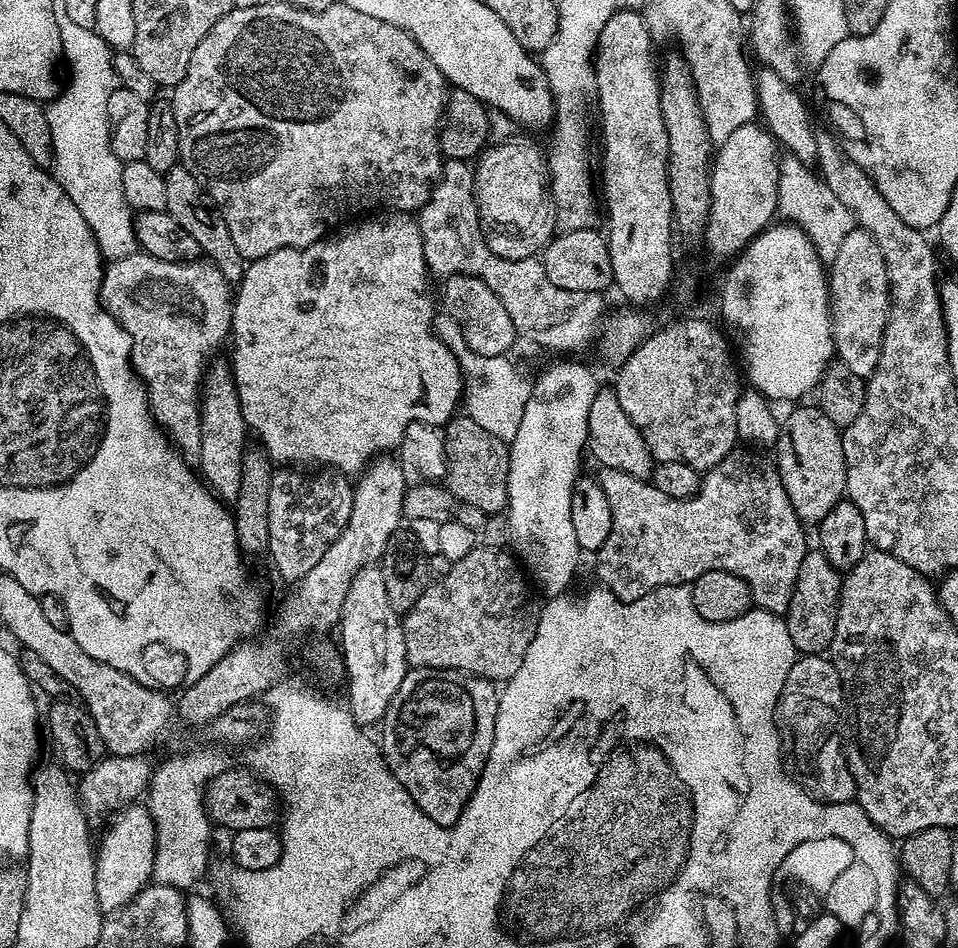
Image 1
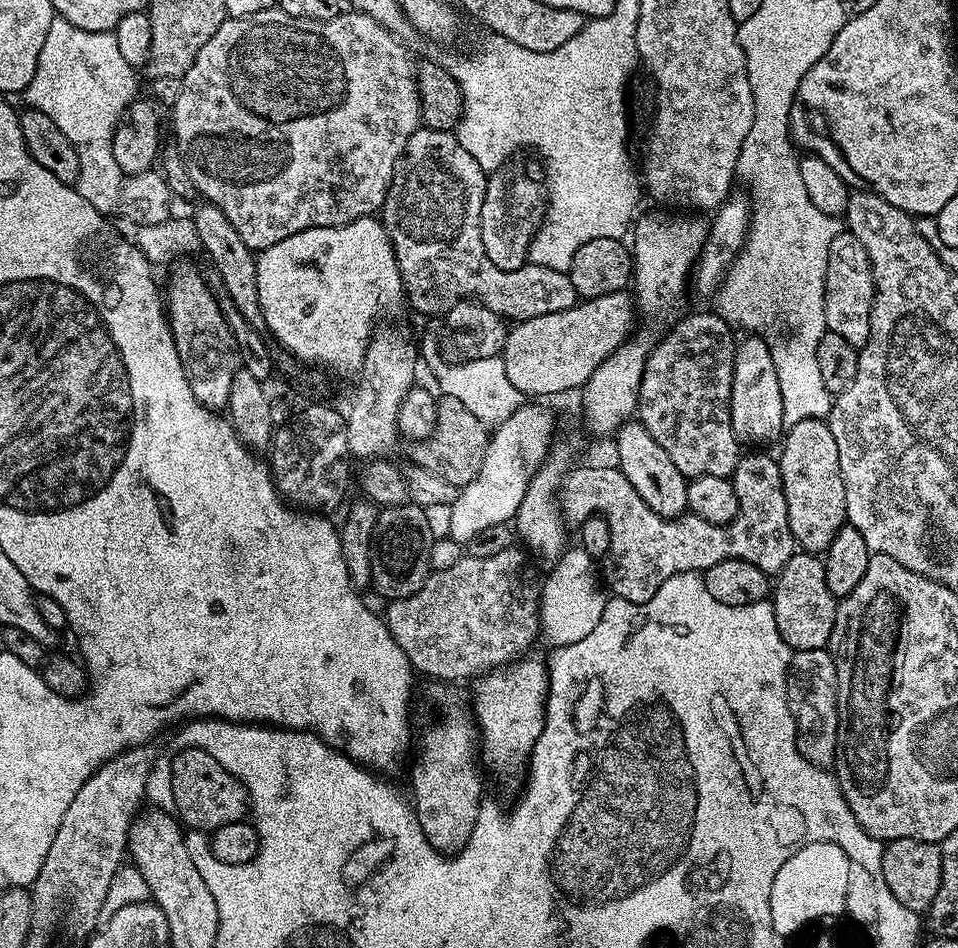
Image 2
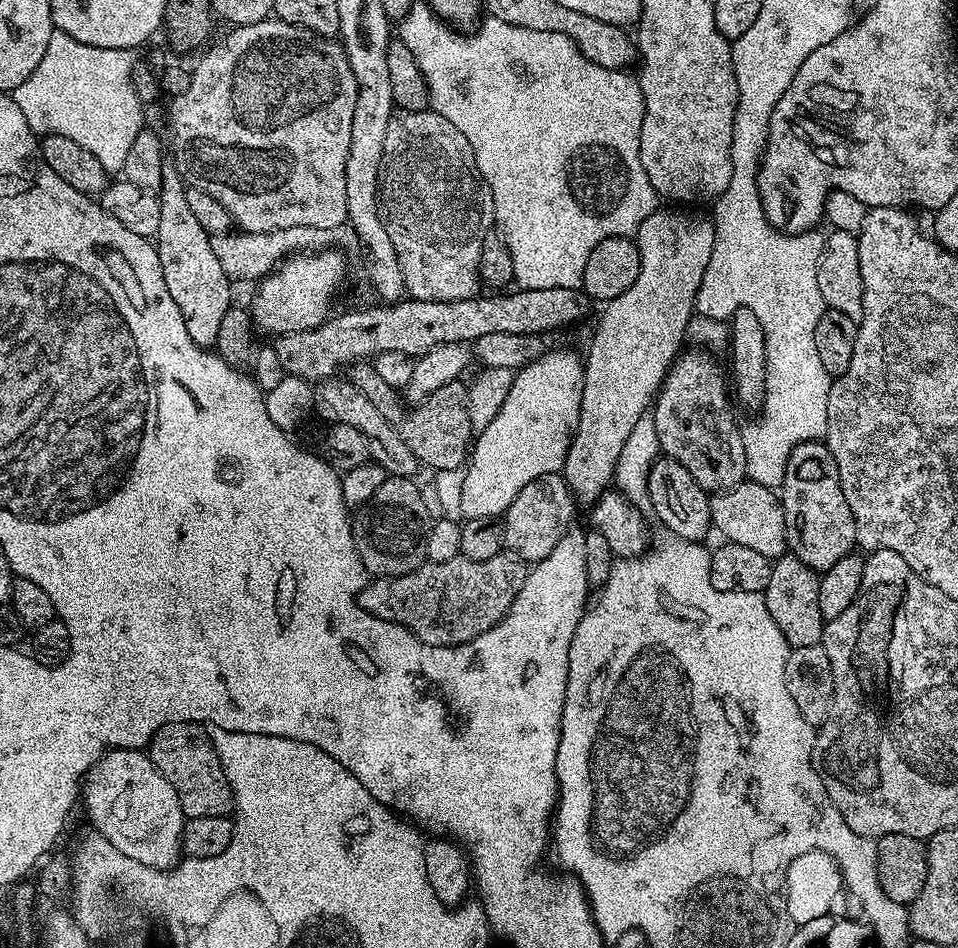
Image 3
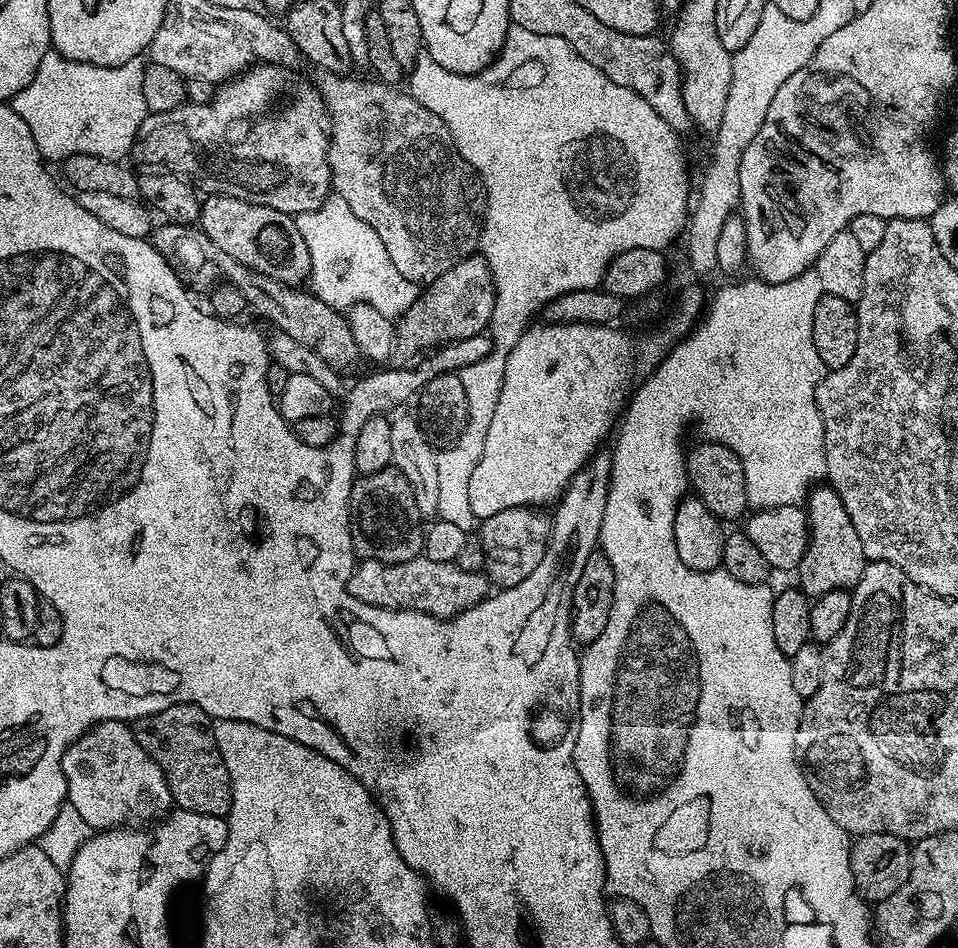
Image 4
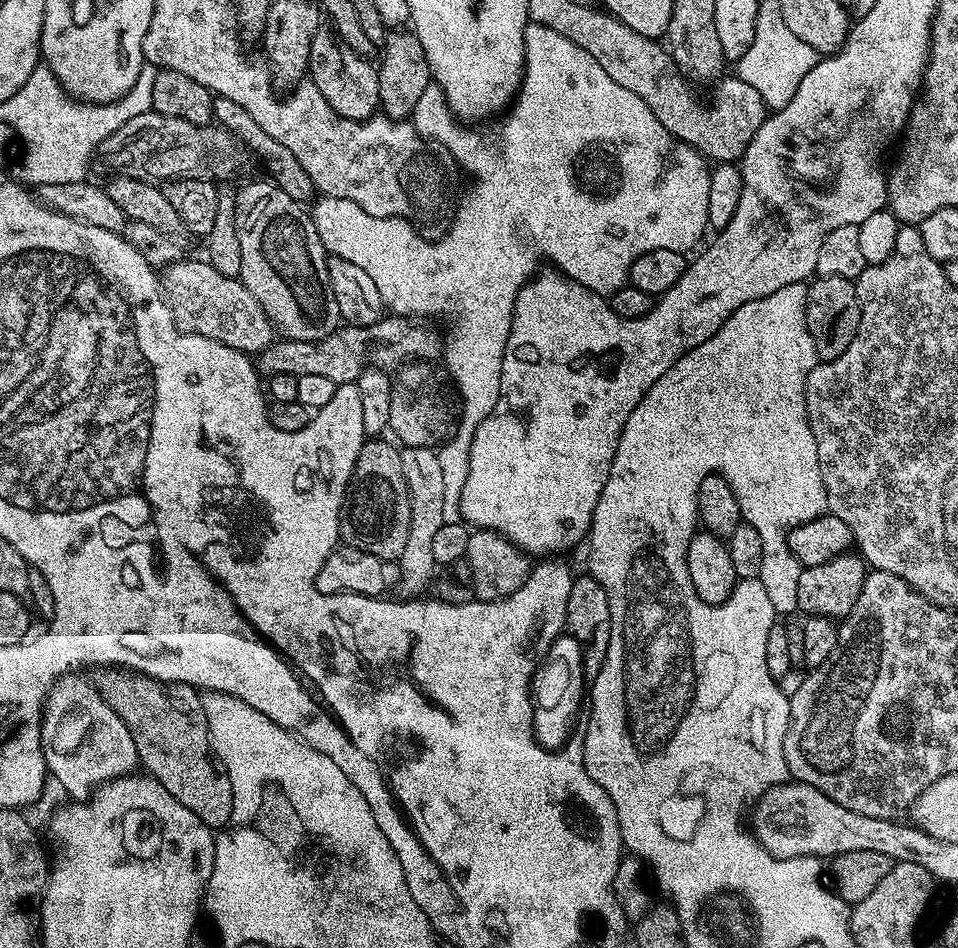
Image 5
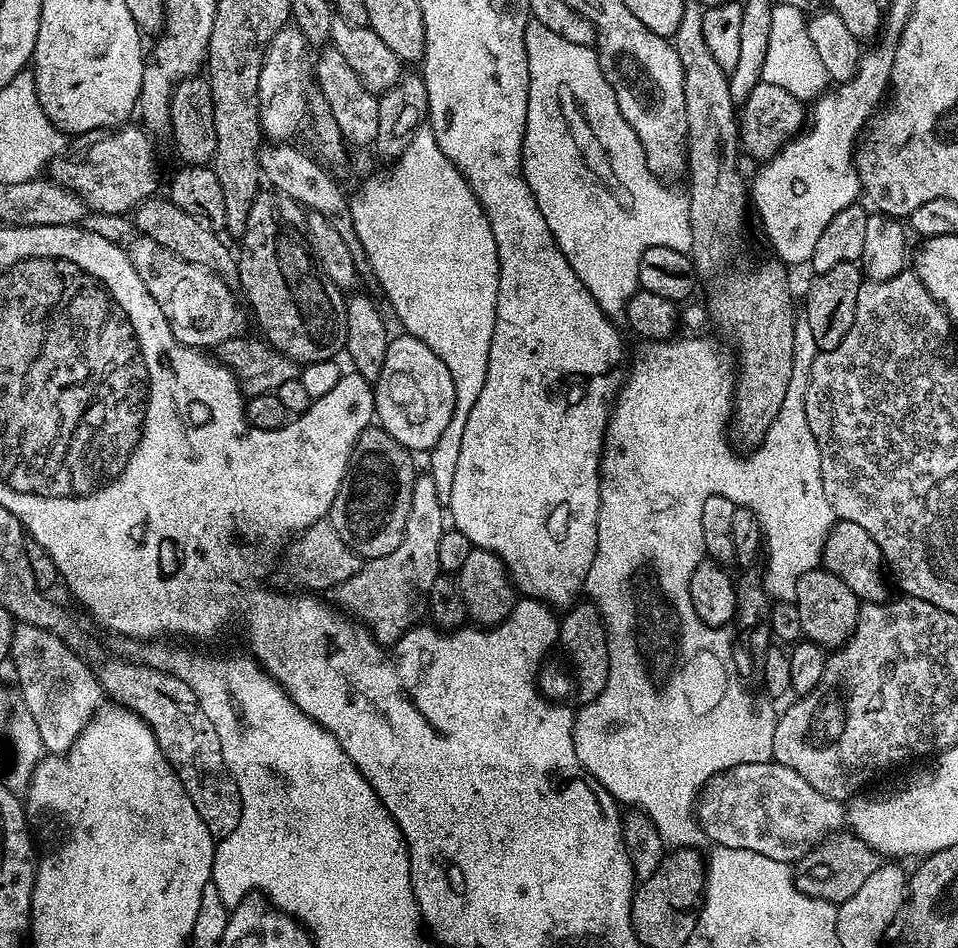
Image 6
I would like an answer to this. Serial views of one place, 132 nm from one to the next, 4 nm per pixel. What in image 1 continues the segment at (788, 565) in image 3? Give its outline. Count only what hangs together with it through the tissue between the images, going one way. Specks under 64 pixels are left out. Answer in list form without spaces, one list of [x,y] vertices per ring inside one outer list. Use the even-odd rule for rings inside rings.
[[[810,550],[798,566],[798,578],[794,582],[794,594],[788,603],[786,623],[792,645],[800,654],[820,654],[824,647],[833,643],[836,635],[836,611],[840,608],[841,573],[836,571],[824,553]]]

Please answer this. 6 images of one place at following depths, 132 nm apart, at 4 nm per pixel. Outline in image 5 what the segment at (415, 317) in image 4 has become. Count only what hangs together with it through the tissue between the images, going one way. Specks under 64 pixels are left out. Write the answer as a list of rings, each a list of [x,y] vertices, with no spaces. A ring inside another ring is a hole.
[[[389,315],[386,320],[388,324],[388,340],[380,341],[372,337],[372,328],[359,328],[357,324],[341,326],[336,331],[330,333],[326,338],[315,340],[314,342],[302,342],[301,340],[277,339],[267,349],[255,357],[254,363],[257,372],[261,377],[269,378],[278,374],[290,374],[297,377],[306,374],[319,374],[321,377],[330,378],[335,384],[355,384],[356,379],[364,373],[365,368],[378,367],[385,370],[396,370],[407,364],[409,361],[432,362],[441,355],[442,336],[432,328],[427,328],[427,323],[416,318],[406,316]]]

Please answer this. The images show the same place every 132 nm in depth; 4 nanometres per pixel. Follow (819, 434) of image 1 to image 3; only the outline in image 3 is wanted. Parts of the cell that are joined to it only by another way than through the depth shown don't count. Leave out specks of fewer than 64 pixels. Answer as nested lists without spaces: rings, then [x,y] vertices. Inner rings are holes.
[[[807,440],[795,448],[786,462],[784,483],[778,495],[791,555],[806,562],[806,566],[813,568],[817,574],[823,574],[834,566],[834,562],[853,555],[857,547],[854,514],[850,514],[850,502],[846,502],[846,494],[842,494],[838,466],[827,443]]]

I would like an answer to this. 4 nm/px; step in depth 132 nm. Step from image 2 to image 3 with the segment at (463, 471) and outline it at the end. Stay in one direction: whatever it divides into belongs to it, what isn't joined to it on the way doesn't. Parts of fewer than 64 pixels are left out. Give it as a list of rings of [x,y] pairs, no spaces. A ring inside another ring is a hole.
[[[360,362],[351,369],[350,381],[358,390],[370,398],[373,406],[398,430],[402,442],[410,446],[414,458],[421,465],[424,464],[431,470],[441,472],[442,470],[463,469],[470,456],[470,449],[474,443],[474,433],[470,422],[470,410],[468,409],[469,385],[455,380],[444,384],[440,389],[425,400],[422,404],[415,405],[412,412],[404,412],[405,401],[397,389],[392,388],[386,382],[382,382],[378,370],[371,363]]]

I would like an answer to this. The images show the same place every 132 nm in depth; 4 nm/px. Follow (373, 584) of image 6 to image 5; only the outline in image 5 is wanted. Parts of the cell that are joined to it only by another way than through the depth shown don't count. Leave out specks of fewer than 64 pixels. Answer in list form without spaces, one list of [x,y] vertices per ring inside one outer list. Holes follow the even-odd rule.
[[[435,447],[400,448],[402,474],[406,478],[408,497],[410,498],[410,534],[406,538],[404,552],[398,557],[400,566],[399,591],[405,597],[416,598],[424,587],[431,585],[438,565],[433,555],[433,539],[438,528],[445,524],[442,518],[442,497],[444,496],[444,479],[442,465],[438,462],[438,451]]]

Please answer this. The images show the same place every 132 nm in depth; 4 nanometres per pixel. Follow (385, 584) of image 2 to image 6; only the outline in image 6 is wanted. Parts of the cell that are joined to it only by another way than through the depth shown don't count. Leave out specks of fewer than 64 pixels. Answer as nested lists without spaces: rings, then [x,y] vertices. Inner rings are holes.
[[[369,426],[356,439],[352,456],[348,460],[348,469],[342,478],[342,486],[329,507],[327,519],[332,529],[339,534],[342,542],[356,551],[356,555],[364,560],[382,558],[396,549],[398,542],[402,542],[406,530],[406,518],[410,514],[410,494],[418,475],[418,469],[412,465],[413,453],[404,448],[383,431],[379,426]]]

